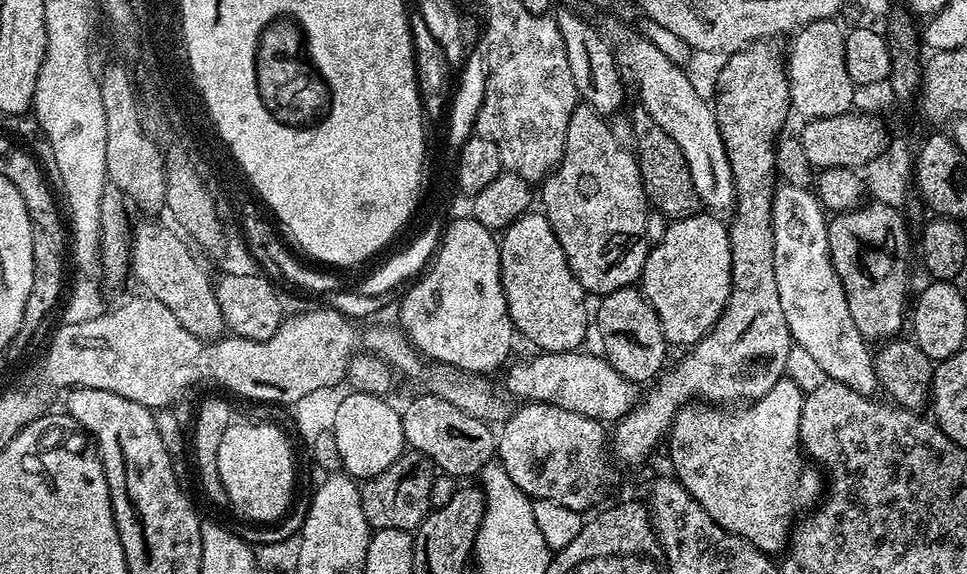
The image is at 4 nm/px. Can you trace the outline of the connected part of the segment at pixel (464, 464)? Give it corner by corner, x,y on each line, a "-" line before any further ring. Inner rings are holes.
421,394
400,412
405,445
411,451
421,452
443,475
453,478
475,477
488,464
493,463
498,452
498,436
491,432
489,421
474,418
466,410
458,410
446,398

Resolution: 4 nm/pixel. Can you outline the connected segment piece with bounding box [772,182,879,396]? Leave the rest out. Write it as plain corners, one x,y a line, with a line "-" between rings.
787,183
777,185
772,197
772,229
775,236
774,274
777,279
778,298
781,299
782,314
786,317
787,328
793,343
809,351
813,359
822,367
827,379
842,382
860,396
872,396
879,389
875,359
858,326
851,317
845,290
841,279
834,270
829,252
828,218
819,201
811,190
796,188

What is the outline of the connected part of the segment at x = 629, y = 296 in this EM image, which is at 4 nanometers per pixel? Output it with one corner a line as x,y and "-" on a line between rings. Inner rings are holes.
636,286
623,288
601,295
599,300
600,305
594,308
594,328
595,331
596,328
600,331
600,340
604,343
604,349
602,349
604,359
610,362
610,366
614,366
614,370
618,370
618,374
622,374
622,378
631,380
637,386
644,386
655,381
665,367
664,355
670,351
670,345
662,334
662,322
658,322
658,314
654,314
643,291

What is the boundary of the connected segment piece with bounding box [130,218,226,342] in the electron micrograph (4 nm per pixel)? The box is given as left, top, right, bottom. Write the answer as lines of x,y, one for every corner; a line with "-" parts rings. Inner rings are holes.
148,218
144,221
146,221
145,224
140,224
137,228
135,225
130,236
131,275
134,274
140,279
140,284
144,287
141,289
147,295
162,302
162,306
166,306
170,310
170,314
174,314
174,318
178,318
178,322
182,322
182,326
186,326
186,330
197,336
202,342
225,335
226,325
222,318
222,306
218,306
213,279
208,278
207,274
204,273
203,266
192,257
193,249
190,247
189,241
179,231
173,230
174,232
171,232
170,229
155,224
155,219

